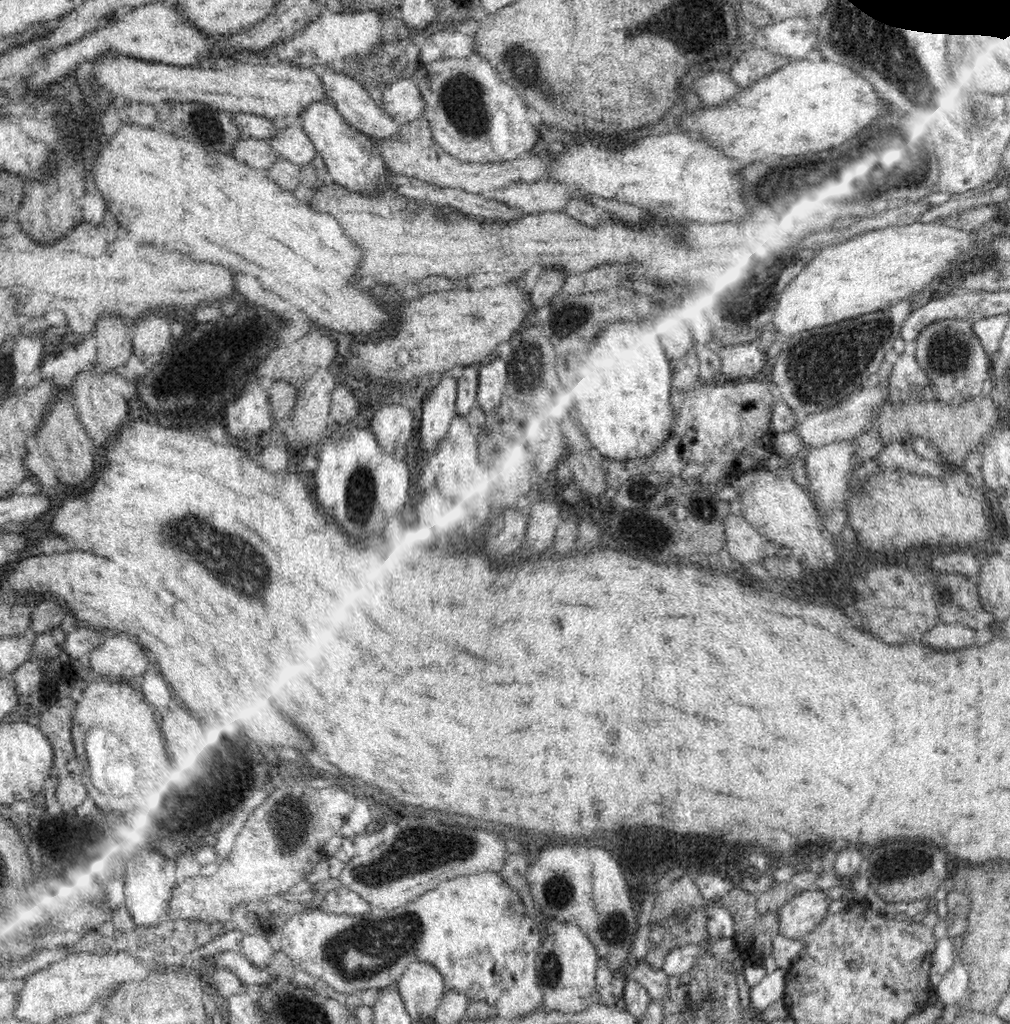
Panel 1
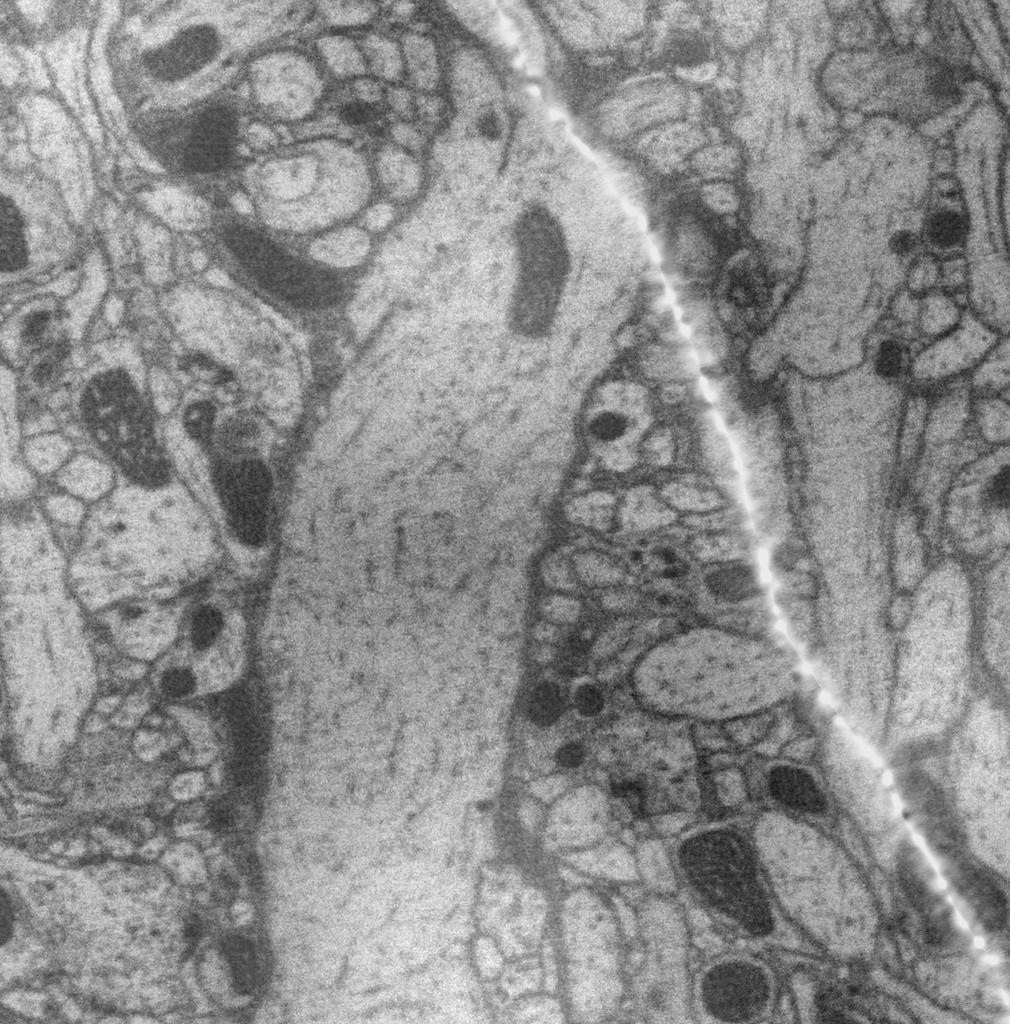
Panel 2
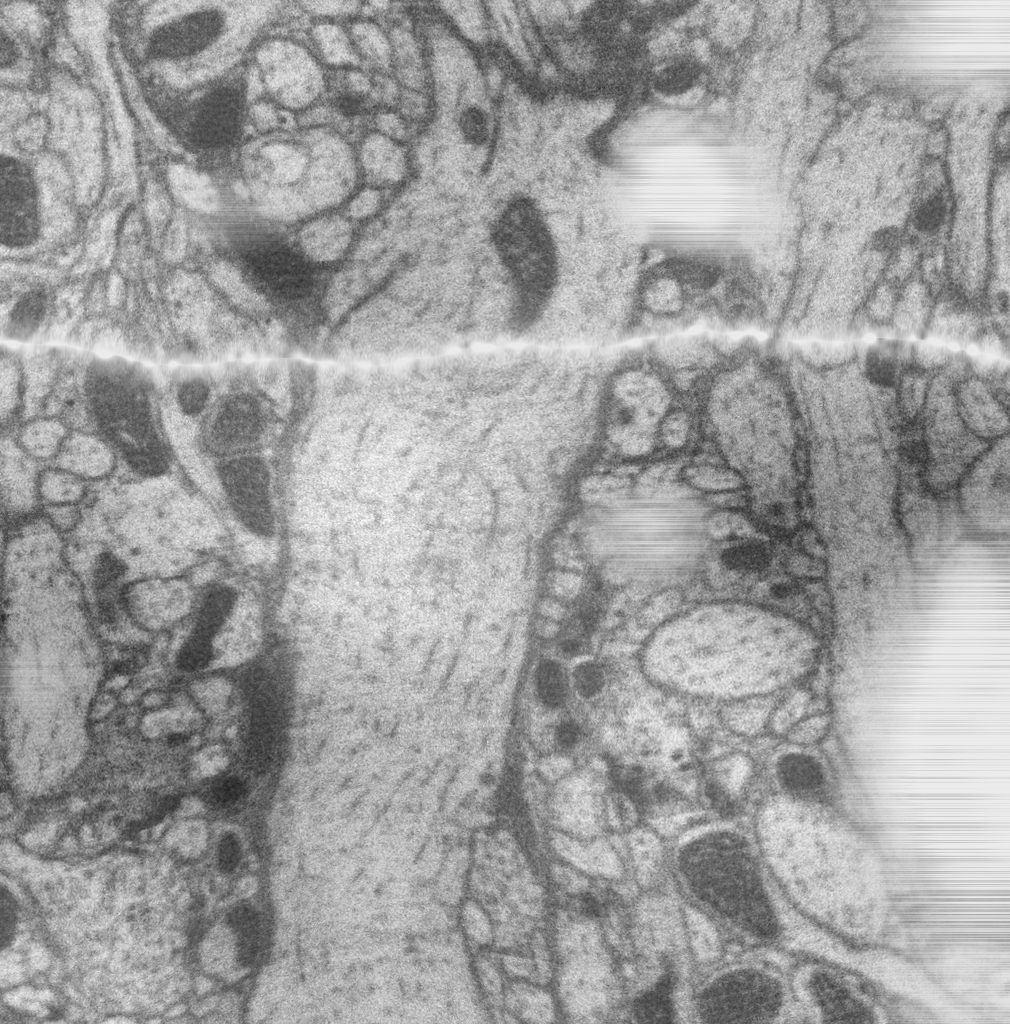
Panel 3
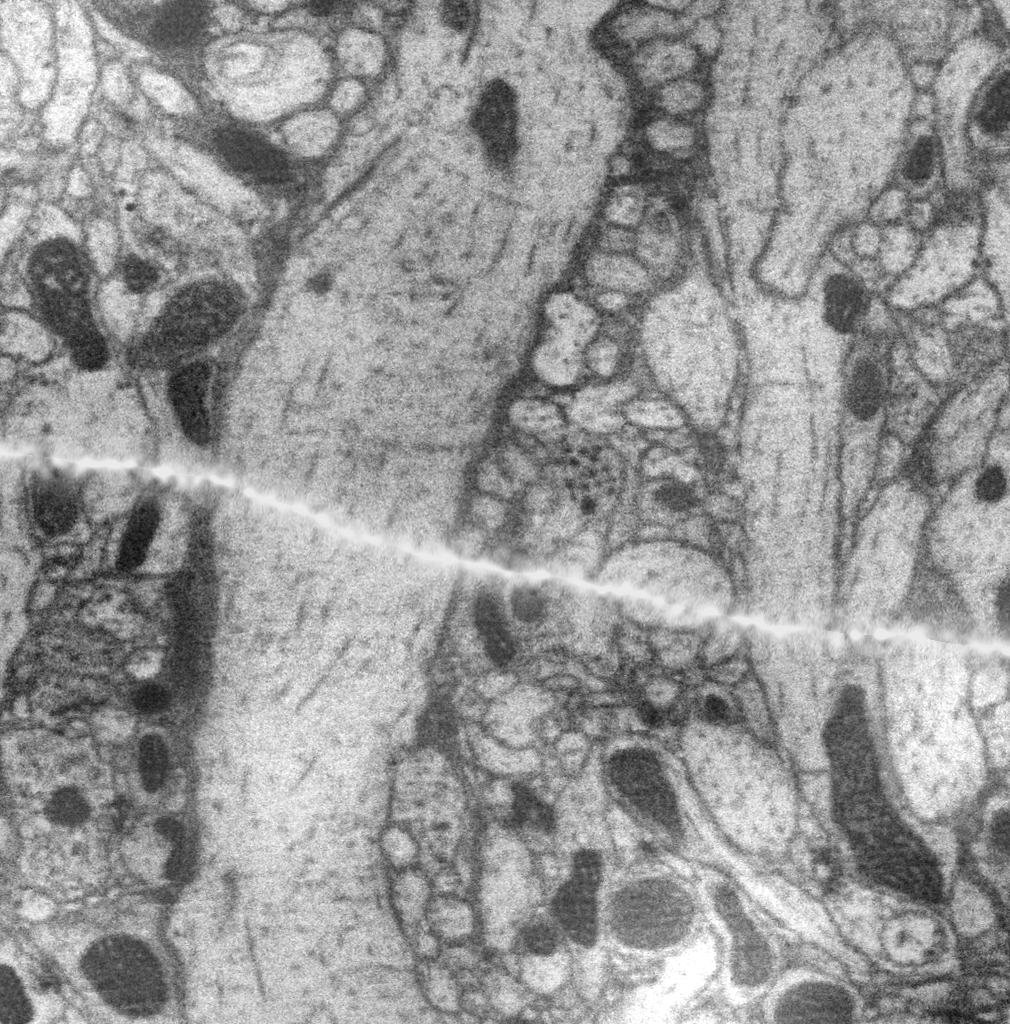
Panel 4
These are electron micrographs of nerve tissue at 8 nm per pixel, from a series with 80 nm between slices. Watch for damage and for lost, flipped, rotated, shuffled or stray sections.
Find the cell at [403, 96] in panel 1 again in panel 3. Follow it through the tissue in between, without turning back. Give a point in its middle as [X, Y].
[982, 412]

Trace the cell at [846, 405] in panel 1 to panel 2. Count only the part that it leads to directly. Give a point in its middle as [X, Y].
[657, 871]

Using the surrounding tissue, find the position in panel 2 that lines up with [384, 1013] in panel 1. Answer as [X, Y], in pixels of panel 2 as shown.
[59, 445]

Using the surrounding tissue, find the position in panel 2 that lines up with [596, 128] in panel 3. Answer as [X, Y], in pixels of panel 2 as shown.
[602, 95]

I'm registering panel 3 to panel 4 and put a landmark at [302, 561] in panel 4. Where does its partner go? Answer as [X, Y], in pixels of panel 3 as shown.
[383, 640]

